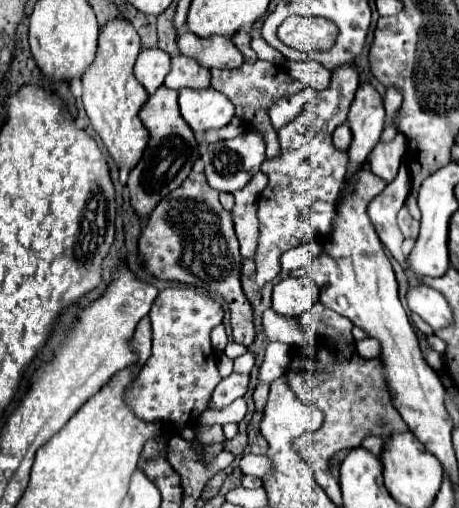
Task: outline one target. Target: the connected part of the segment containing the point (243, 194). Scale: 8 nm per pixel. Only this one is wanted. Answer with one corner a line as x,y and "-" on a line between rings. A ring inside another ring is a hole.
263,172
255,174
255,178
243,188
237,190
235,196
235,208
233,208
233,224
235,234
239,240
241,254
245,258
255,256
257,246
257,234
259,234
259,220
257,220
257,198
267,186
267,176

